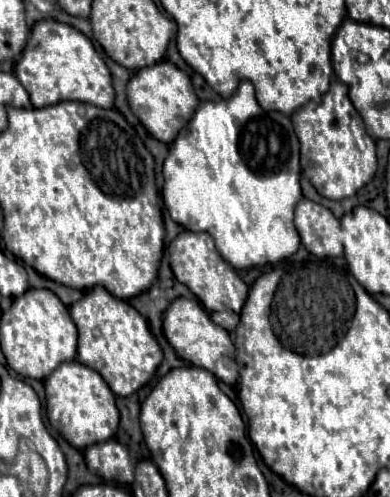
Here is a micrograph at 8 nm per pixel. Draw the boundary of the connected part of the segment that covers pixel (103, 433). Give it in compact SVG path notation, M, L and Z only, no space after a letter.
M79 361L61 363L45 379L45 393L47 393L45 397L47 419L51 427L55 427L75 449L85 449L93 443L107 441L115 435L119 427L119 411L115 407L115 395L97 371L81 365Z

